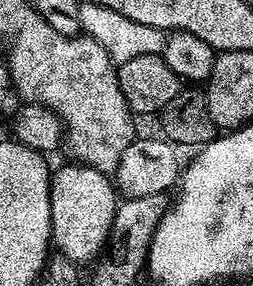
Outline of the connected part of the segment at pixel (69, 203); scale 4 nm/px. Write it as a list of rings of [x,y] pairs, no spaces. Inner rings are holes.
[[[68,162],[65,165],[57,172],[55,169],[50,176],[52,244],[60,247],[57,248],[59,255],[70,258],[77,266],[91,265],[105,251],[104,243],[107,245],[112,235],[118,192],[105,173],[88,168],[85,164]]]

